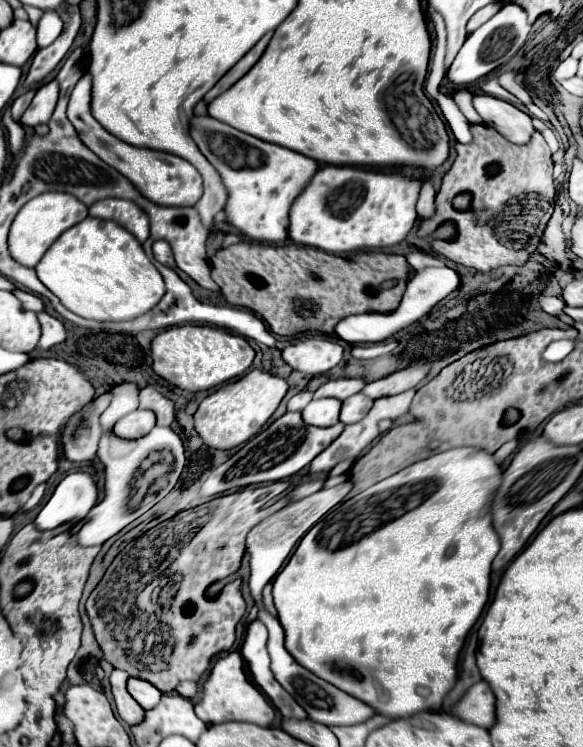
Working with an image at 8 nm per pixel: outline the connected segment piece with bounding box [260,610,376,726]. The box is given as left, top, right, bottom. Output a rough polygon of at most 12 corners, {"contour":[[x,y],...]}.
{"contour":[[260,610],[276,680],[326,726],[370,720],[374,708],[302,668],[278,618]]}

